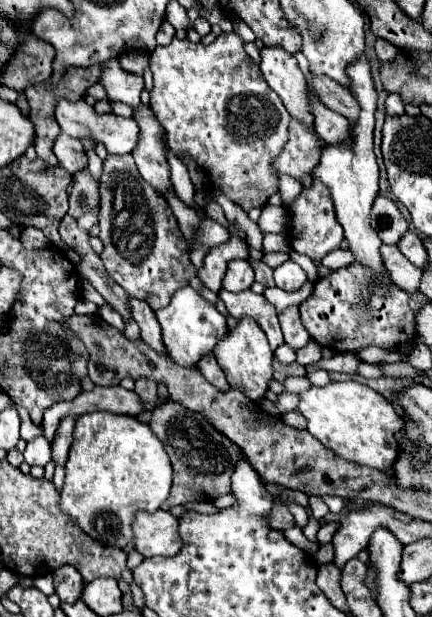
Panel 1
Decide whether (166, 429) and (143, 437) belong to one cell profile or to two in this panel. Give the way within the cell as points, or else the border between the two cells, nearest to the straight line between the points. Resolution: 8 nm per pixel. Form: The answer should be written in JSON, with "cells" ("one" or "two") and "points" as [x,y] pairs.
{"cells":"two","points":[[149,424],[150,428],[156,433],[156,436],[163,442],[164,448],[170,457],[173,470],[172,487],[161,509]]}

